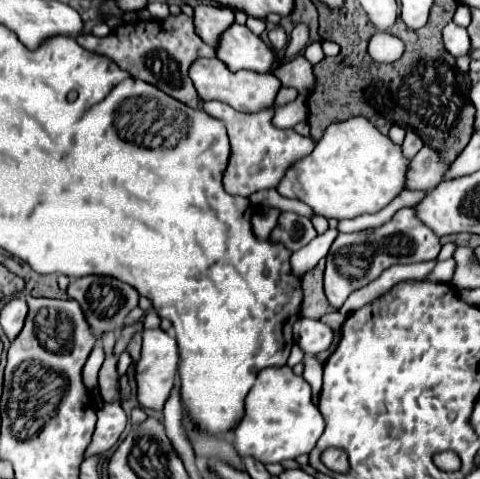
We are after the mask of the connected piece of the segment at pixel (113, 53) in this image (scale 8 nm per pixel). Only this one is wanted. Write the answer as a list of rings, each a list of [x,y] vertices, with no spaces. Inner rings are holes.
[[[169,15],[161,25],[163,27],[141,27],[139,23],[137,25],[123,23],[105,39],[99,39],[95,35],[79,35],[77,43],[87,51],[109,57],[121,69],[129,71],[135,79],[155,85],[163,93],[171,95],[173,99],[189,107],[197,107],[199,95],[189,77],[189,67],[201,57],[215,57],[215,51],[211,51],[211,47],[207,47],[207,43],[199,39],[199,35],[195,33],[193,19],[187,15],[179,15],[179,17]]]

